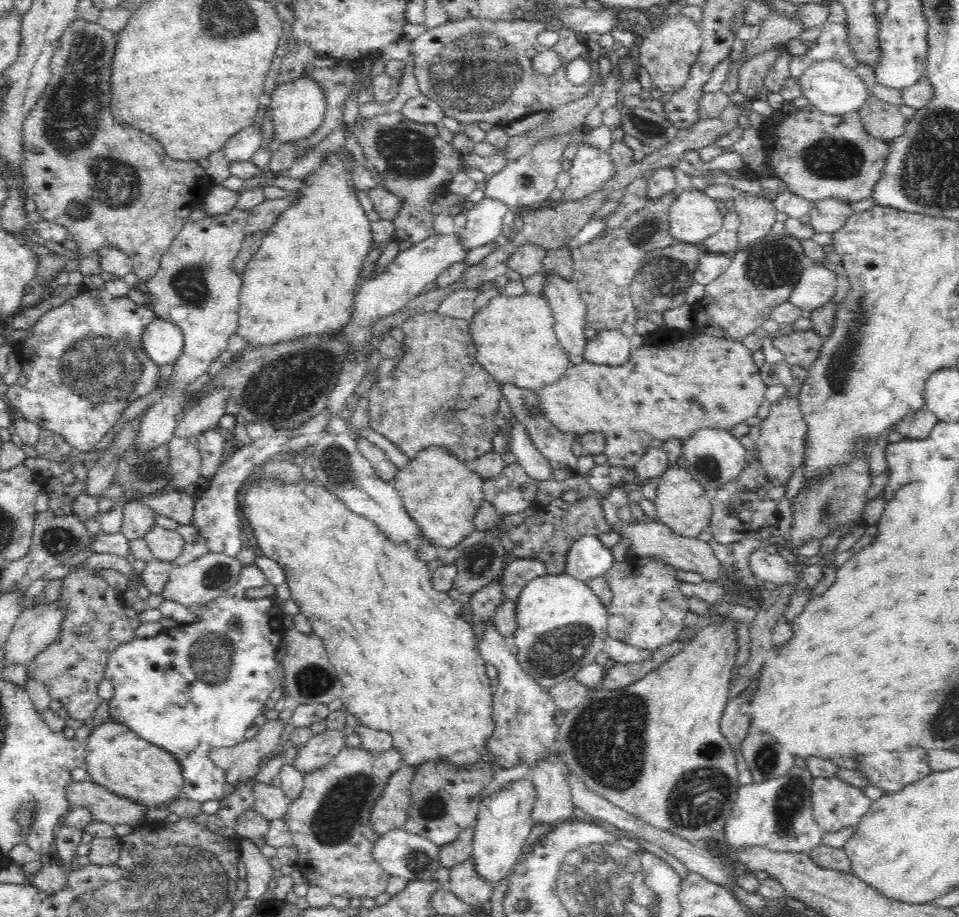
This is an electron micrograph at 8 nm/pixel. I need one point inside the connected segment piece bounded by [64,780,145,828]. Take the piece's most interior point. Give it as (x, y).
(104, 806)

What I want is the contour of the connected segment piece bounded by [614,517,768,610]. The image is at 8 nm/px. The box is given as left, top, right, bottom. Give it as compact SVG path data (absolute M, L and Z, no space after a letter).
M648 517L645 520L637 520L635 522L626 522L619 520L614 528L623 536L627 536L632 543L631 552L634 556L654 558L660 557L668 565L674 567L676 570L688 570L690 572L698 572L704 581L709 583L718 583L726 595L738 595L738 597L748 597L752 601L752 608L758 610L763 604L768 591L759 586L747 586L741 580L734 578L726 578L725 568L722 563L716 558L713 548L705 541L697 537L686 537L677 535L672 532L672 529L662 523Z

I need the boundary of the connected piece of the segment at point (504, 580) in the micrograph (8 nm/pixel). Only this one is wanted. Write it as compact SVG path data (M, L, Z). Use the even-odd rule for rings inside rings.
M510 557L500 575L504 598L516 601L529 580L545 574L546 567L541 560Z

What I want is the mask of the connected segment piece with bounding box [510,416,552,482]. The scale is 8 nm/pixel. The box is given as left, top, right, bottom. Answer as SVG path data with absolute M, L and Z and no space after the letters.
M510 419L512 443L510 451L517 457L530 478L542 482L542 480L552 480L552 466L548 463L548 459L534 447L534 443L530 441L526 429L522 429L522 423Z

